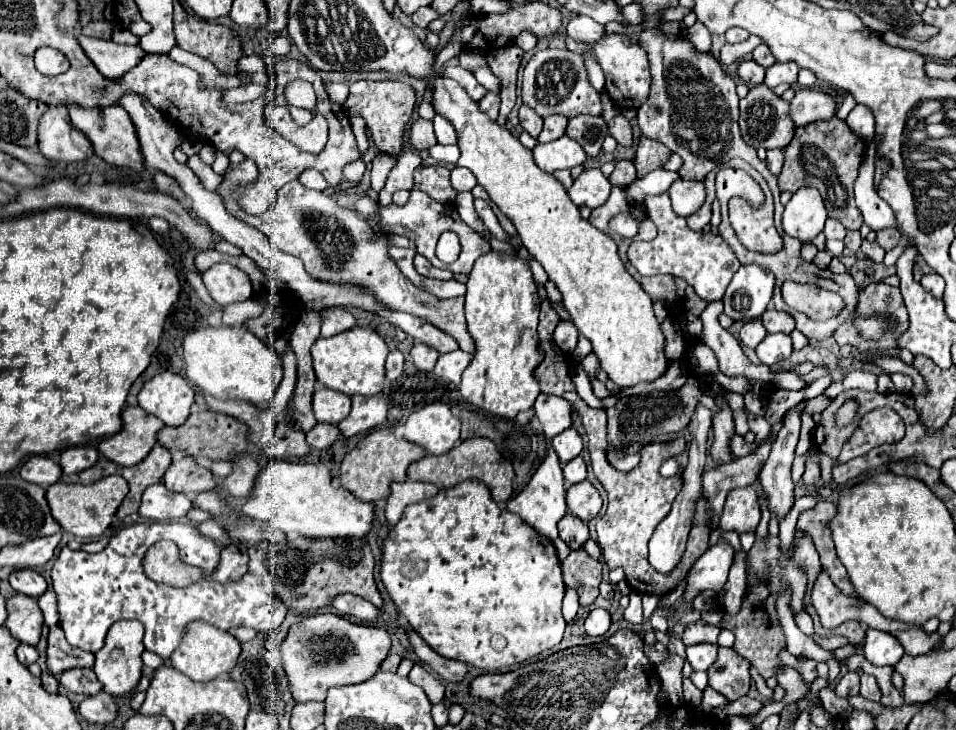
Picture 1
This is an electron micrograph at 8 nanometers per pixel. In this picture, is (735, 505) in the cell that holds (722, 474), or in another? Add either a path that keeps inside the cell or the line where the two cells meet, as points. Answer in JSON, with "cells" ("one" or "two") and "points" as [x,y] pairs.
{"cells":"two","points":[[712,530],[718,529],[718,524],[720,524],[720,518],[722,515],[722,510],[727,495],[733,489],[752,486]]}

